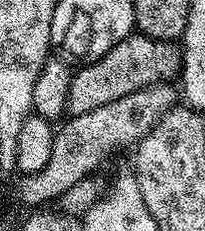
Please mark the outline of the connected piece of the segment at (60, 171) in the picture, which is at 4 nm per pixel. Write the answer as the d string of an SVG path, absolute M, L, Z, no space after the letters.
M158 82L156 86L148 86L145 90L119 96L119 100L111 100L111 104L91 108L91 112L66 117L54 133L47 165L39 168L39 172L18 177L18 200L25 206L33 206L29 208L41 208L53 204L49 202L56 198L64 199L69 190L75 188L75 184L94 173L93 168L116 146L132 147L140 142L142 136L173 107L178 98L178 91L170 83Z

